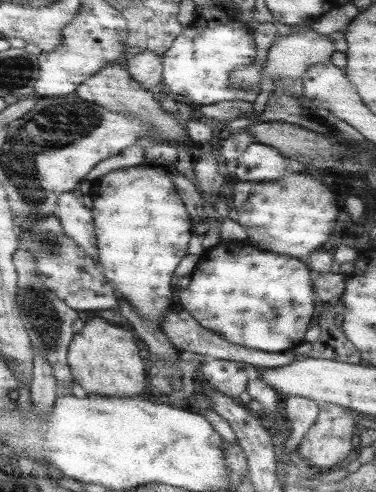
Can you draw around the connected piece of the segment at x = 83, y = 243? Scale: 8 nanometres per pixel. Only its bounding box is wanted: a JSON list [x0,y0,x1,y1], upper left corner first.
[54,191,97,260]

